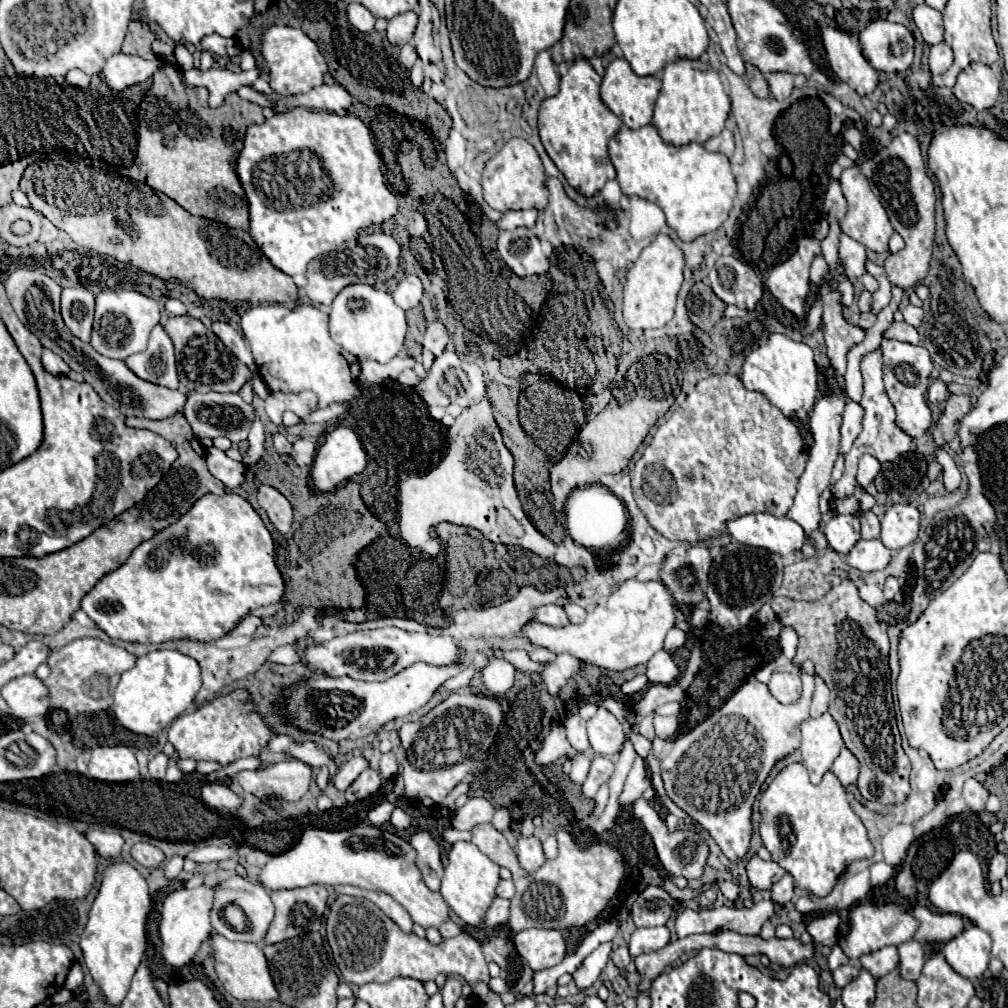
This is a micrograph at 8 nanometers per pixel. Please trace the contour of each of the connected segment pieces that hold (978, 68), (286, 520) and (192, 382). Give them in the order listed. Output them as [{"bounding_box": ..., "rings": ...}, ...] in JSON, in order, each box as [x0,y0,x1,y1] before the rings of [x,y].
[{"bounding_box":[954,62,1000,110],"rings":[[[972,62],[966,70],[958,74],[954,96],[960,102],[970,104],[976,110],[986,110],[994,106],[994,102],[998,100],[998,94],[1000,94],[1000,80],[990,66]]]},{"bounding_box":[262,486,292,534],"rings":[[[262,486],[262,508],[266,510],[270,522],[280,534],[286,534],[292,526],[292,506],[290,502],[272,486]]]},{"bounding_box":[164,316,252,392],"rings":[[[170,316],[164,324],[174,350],[176,350],[176,366],[180,376],[180,386],[184,390],[198,390],[198,392],[240,392],[240,388],[252,378],[252,372],[246,364],[242,364],[222,340],[212,334],[200,320],[190,316]]]}]

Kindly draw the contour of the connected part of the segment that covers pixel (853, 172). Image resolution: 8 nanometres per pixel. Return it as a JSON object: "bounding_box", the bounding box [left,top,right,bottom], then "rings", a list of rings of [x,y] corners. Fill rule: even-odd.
{"bounding_box":[840,166,894,252],"rings":[[[852,166],[852,168],[846,168],[840,176],[840,184],[842,184],[842,192],[848,200],[848,212],[846,216],[840,220],[840,228],[844,234],[848,234],[850,238],[858,240],[862,246],[866,246],[868,250],[874,250],[874,252],[888,252],[888,238],[892,236],[894,228],[890,226],[890,220],[888,220],[888,214],[884,210],[884,206],[880,204],[880,200],[874,196],[870,184],[868,184],[868,178],[860,172],[858,166]]]}

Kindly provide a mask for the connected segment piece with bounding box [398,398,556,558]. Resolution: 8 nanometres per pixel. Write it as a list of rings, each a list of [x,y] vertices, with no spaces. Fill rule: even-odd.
[[[488,398],[462,410],[454,426],[448,428],[448,448],[438,464],[426,474],[410,474],[398,484],[400,500],[400,536],[408,546],[416,546],[434,557],[438,541],[436,524],[452,522],[460,526],[474,526],[488,540],[522,546],[538,556],[552,558],[556,546],[542,536],[524,514],[514,488],[514,458],[502,442],[500,428],[492,416]]]

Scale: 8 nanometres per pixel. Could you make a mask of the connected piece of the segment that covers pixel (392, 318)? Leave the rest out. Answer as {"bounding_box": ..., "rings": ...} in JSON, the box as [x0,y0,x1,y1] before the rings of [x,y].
{"bounding_box":[330,284,406,364],"rings":[[[350,284],[340,290],[330,306],[330,336],[344,350],[354,354],[358,360],[376,360],[380,364],[390,362],[404,344],[406,318],[404,310],[398,308],[390,294],[372,288],[370,284]]]}

